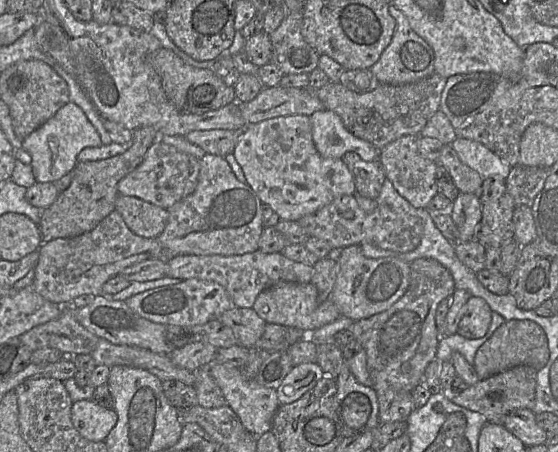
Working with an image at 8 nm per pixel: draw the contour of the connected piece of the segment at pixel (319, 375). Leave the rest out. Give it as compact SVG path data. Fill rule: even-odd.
M302 363L294 366L276 389L280 405L295 402L312 389L324 376L325 373L317 363ZM288 385L295 389L291 396L284 394L284 388Z

